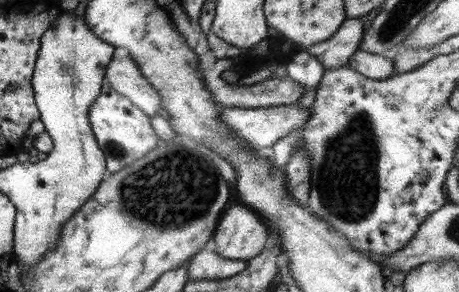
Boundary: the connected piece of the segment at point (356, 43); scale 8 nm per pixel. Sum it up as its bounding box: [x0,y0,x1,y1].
[305,17,363,71]

